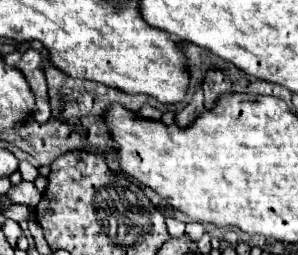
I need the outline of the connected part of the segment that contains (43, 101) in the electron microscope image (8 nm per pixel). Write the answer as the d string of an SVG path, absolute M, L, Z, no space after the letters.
M30 48L22 54L22 60L18 62L18 68L22 70L22 74L26 76L34 96L36 96L36 104L38 104L38 112L32 114L32 118L36 122L48 122L50 118L50 102L48 102L48 86L46 86L46 78L44 78L44 70L42 70L42 56L38 50Z

